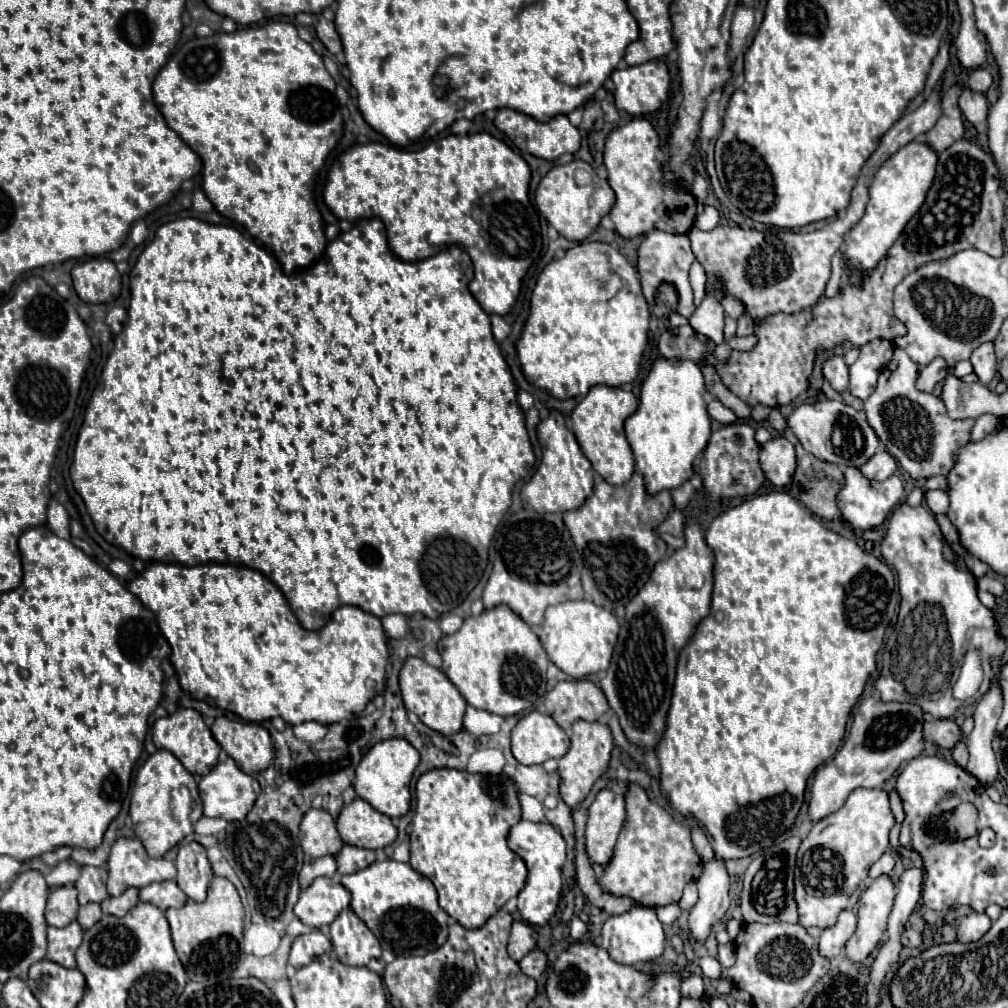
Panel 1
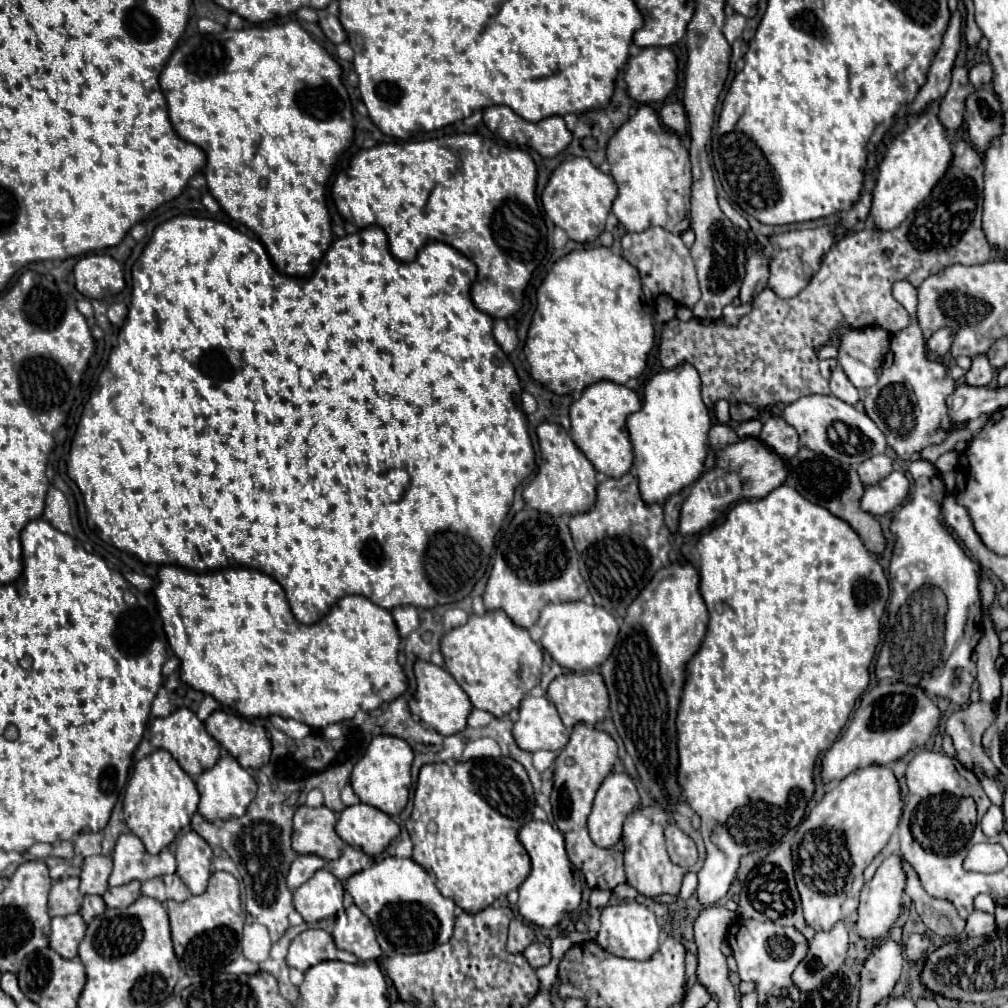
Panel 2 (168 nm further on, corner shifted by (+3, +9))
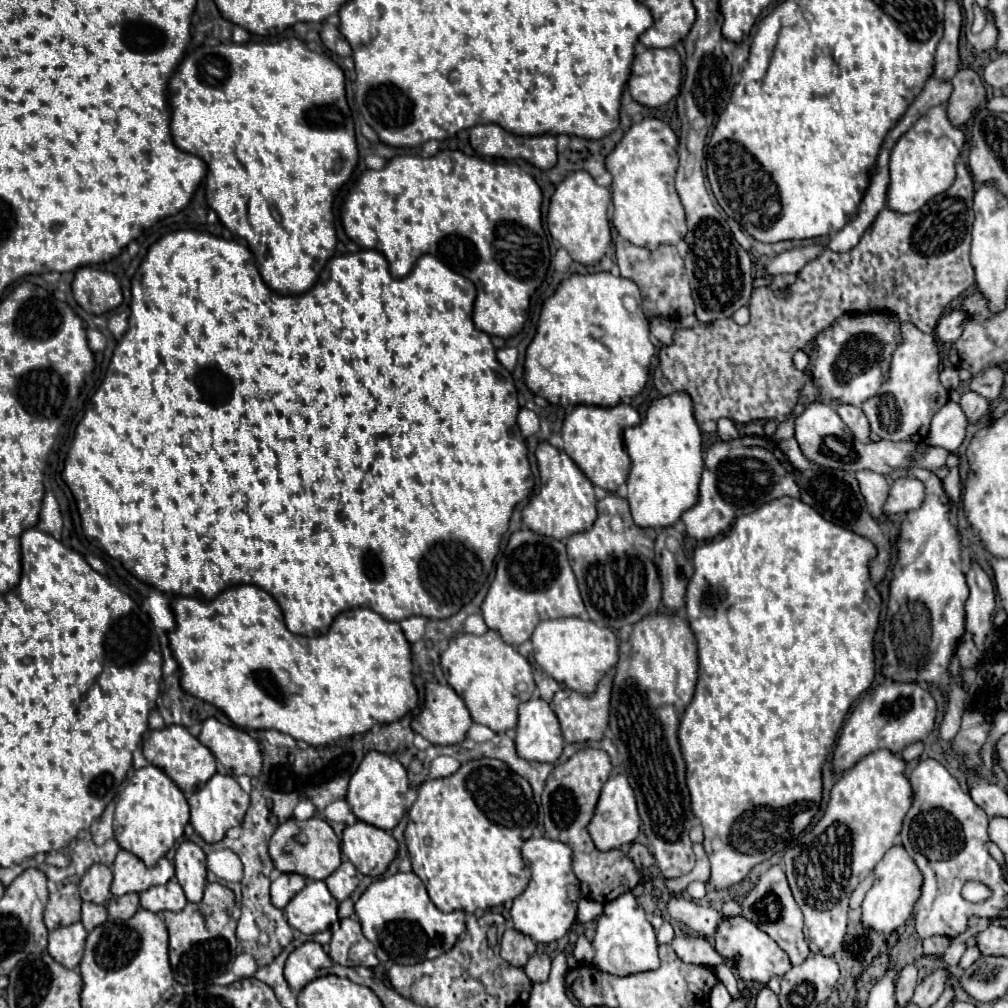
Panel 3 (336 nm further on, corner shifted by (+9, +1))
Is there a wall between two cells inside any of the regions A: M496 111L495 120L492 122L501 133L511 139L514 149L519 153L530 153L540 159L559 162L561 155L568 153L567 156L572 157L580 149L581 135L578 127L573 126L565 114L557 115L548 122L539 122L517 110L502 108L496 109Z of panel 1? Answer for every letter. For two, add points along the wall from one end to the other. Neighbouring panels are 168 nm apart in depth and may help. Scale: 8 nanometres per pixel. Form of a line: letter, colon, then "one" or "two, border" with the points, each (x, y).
A: one

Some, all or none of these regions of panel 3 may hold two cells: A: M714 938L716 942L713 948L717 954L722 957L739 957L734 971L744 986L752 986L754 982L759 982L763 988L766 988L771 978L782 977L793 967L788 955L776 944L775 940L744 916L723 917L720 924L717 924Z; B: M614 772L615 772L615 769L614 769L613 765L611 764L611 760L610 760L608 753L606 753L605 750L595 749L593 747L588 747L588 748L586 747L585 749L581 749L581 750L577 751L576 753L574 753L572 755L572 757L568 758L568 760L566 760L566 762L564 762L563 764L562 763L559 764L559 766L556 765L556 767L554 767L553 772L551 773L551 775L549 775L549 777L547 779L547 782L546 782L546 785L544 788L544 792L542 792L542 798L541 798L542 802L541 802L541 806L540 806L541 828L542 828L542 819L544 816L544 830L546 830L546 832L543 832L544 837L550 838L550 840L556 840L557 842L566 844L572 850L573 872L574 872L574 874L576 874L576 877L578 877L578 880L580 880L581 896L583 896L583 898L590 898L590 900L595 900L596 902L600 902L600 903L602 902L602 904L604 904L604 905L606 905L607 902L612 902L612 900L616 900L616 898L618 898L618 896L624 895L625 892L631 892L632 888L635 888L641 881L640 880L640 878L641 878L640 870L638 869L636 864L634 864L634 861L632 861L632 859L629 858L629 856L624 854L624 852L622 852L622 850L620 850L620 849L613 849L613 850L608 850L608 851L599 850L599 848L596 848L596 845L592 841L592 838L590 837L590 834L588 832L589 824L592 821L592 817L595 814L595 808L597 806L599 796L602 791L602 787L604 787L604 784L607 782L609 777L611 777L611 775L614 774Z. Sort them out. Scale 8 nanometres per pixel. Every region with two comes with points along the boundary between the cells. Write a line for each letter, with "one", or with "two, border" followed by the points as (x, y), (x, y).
A: one
B: one

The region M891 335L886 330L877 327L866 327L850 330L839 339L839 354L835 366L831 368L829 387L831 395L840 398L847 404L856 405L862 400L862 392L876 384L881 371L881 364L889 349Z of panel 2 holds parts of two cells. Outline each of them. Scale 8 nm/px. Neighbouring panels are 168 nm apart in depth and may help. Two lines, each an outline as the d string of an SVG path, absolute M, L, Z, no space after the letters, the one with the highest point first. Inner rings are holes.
M877 327L850 330L840 337L836 362L859 391L876 384L890 339L886 330Z
M835 363L831 368L831 376L829 378L829 387L831 395L840 398L847 404L856 405L857 402L862 400L862 392L852 385L848 380L848 376L840 367L840 363Z

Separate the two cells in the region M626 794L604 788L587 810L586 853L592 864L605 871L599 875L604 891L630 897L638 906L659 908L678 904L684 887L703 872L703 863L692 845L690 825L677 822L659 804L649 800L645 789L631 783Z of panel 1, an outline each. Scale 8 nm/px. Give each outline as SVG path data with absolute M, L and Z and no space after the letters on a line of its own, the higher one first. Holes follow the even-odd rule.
M631 783L625 794L626 821L619 832L613 858L603 867L599 882L604 891L630 897L638 906L659 908L678 904L684 887L703 872L703 863L692 845L690 825L677 822L659 804L649 800L645 789Z
M601 789L587 810L586 853L593 865L599 863L603 868L609 864L625 821L625 794Z

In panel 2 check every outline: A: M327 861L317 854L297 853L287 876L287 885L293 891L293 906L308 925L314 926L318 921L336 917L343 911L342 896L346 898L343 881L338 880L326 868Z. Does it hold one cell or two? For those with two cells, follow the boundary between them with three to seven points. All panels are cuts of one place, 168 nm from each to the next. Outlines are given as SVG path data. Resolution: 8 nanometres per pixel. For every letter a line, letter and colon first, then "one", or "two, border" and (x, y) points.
A: two, border (325, 868), (318, 869), (293, 891)

